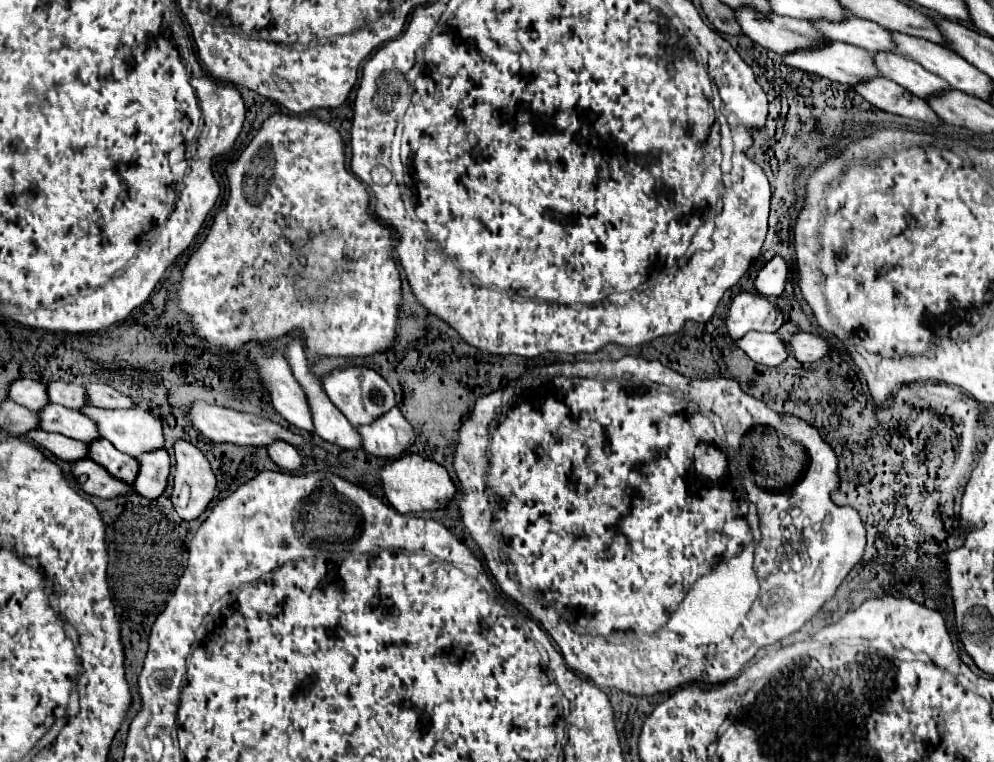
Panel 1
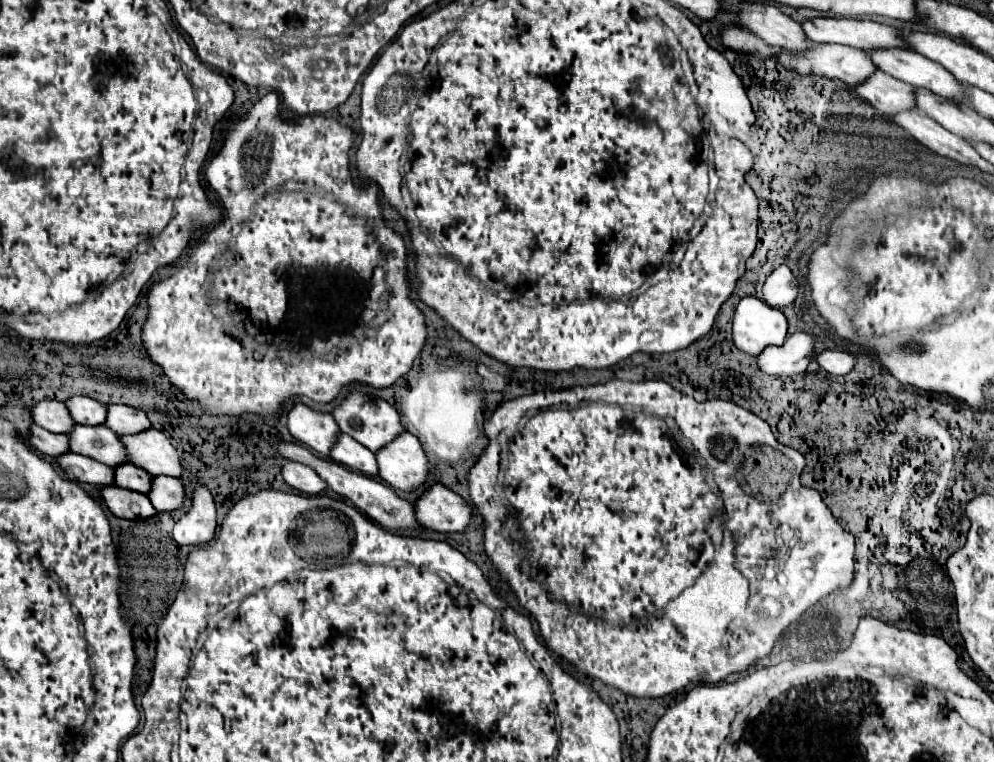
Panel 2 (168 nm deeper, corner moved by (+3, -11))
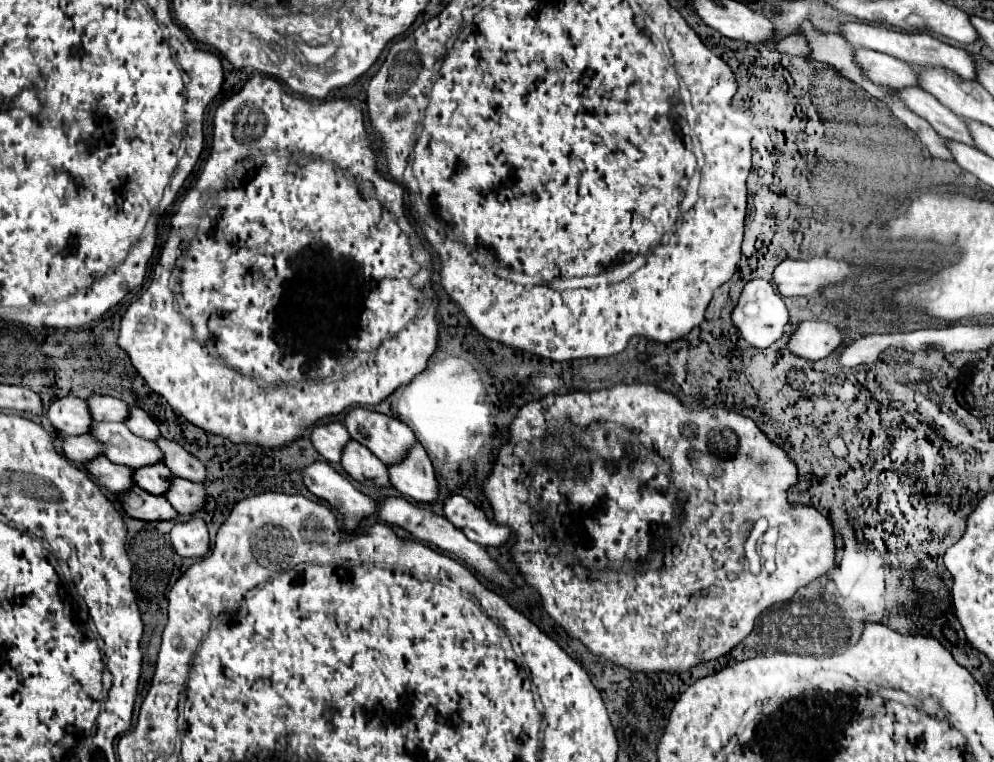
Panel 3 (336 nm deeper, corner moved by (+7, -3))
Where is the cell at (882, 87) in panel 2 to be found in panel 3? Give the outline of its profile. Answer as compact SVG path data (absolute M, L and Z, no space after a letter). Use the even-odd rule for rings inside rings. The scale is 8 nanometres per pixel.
M921 88L899 90L897 94L901 96L901 100L905 100L909 110L913 110L917 116L923 116L943 138L977 148L967 128L967 122L955 112L951 112L947 106L943 106L935 96L931 96Z

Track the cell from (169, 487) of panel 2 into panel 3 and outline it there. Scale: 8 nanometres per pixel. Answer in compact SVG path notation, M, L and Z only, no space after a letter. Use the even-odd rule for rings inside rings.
M173 478L173 484L171 484L169 492L165 494L165 498L183 516L191 516L191 514L203 510L203 506L209 500L203 484L195 484L191 480L183 480L183 478Z

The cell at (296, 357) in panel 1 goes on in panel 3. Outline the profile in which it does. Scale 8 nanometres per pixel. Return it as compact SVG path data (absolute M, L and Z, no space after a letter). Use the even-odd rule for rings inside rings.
M351 440L345 446L341 464L343 464L345 472L363 486L373 486L373 488L391 486L387 466L381 464L381 460L377 460L377 456L373 456L373 452L369 452L367 448L361 448L361 444L357 444L355 440Z

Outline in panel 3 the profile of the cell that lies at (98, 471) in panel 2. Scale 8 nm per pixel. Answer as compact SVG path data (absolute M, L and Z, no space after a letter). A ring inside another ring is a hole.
M101 456L101 460L93 460L93 464L87 464L87 470L111 492L115 494L123 494L129 488L135 486L133 480L133 468L127 466L119 466L109 462L105 456Z

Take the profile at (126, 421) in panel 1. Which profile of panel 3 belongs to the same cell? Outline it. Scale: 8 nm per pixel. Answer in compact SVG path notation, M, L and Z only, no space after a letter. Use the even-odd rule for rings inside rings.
M159 440L157 444L161 444L161 450L165 452L165 466L179 478L185 478L185 480L193 480L193 482L199 482L203 484L205 478L207 478L207 470L205 466L193 456L189 454L185 448L181 448L179 444L171 442L171 440Z

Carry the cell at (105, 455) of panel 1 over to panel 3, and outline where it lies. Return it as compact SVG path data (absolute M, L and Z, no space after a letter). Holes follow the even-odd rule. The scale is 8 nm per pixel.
M153 464L149 468L135 470L133 478L137 480L139 488L147 490L149 494L163 496L169 490L169 482L171 482L173 474L171 474L171 470L165 464Z

